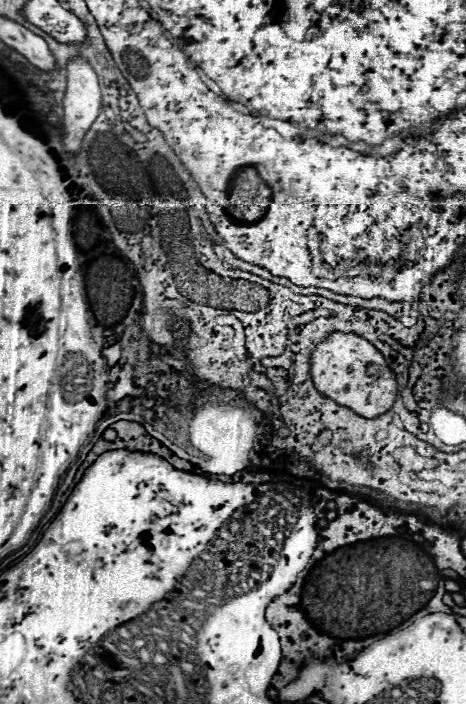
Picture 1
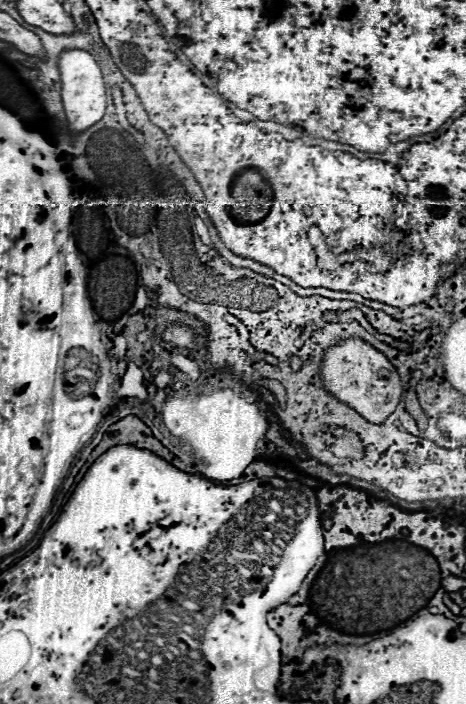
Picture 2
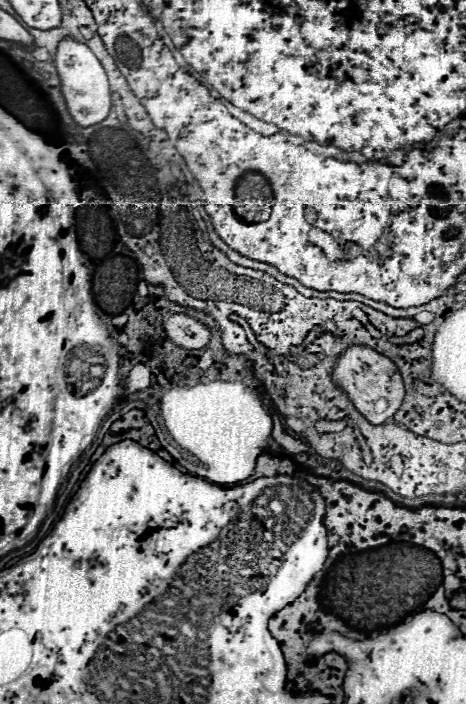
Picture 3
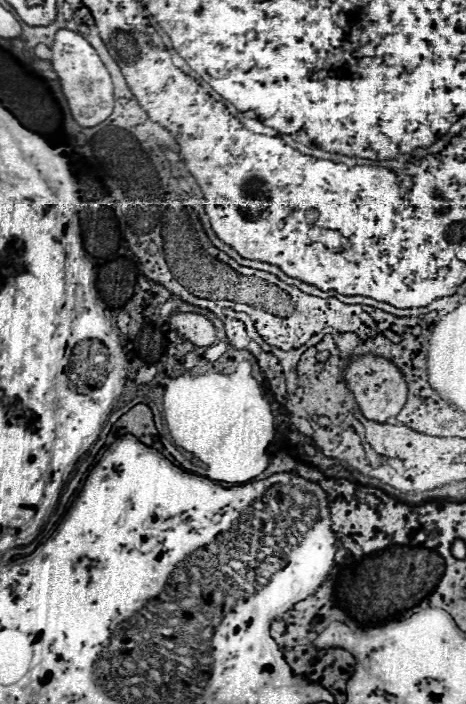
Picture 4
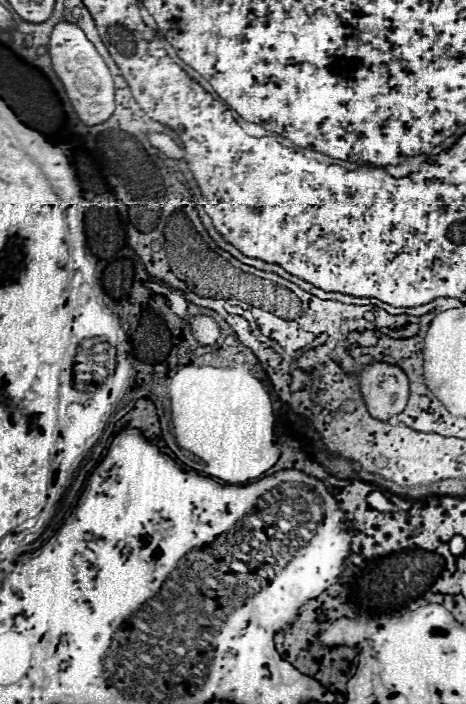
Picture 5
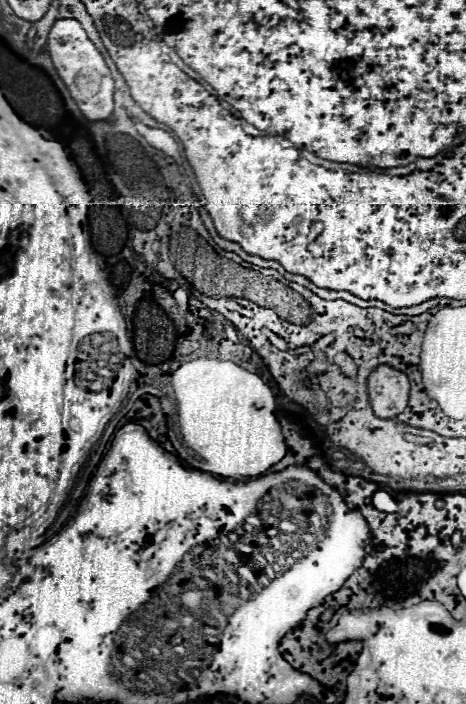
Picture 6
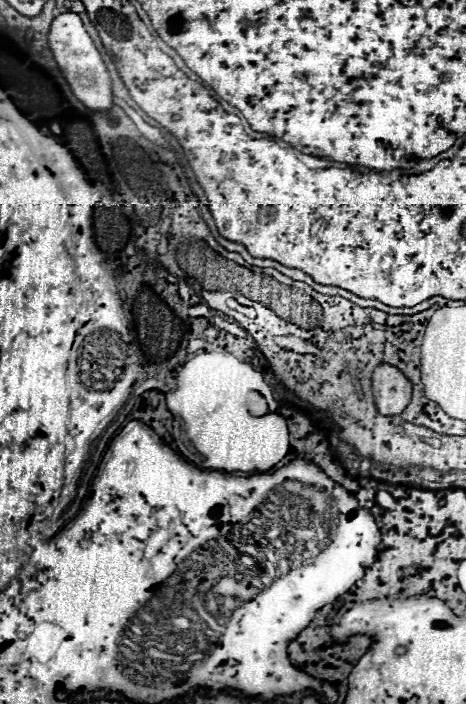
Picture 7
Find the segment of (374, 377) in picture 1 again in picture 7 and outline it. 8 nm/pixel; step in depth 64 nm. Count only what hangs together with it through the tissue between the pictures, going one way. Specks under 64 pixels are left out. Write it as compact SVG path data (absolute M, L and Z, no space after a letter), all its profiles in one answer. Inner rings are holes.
M380 364L372 374L372 392L378 412L394 416L410 404L412 382L396 366Z

